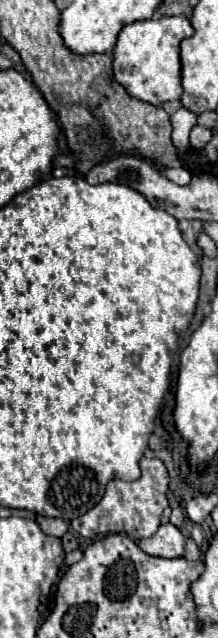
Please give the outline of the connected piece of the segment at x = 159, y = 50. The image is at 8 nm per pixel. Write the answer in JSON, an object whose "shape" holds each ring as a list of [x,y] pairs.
{"shape":[[[163,16],[127,24],[119,32],[117,46],[113,48],[113,70],[117,82],[125,86],[127,94],[153,106],[161,106],[169,100],[179,100],[183,94],[179,44],[193,32],[195,30],[185,16]]]}

